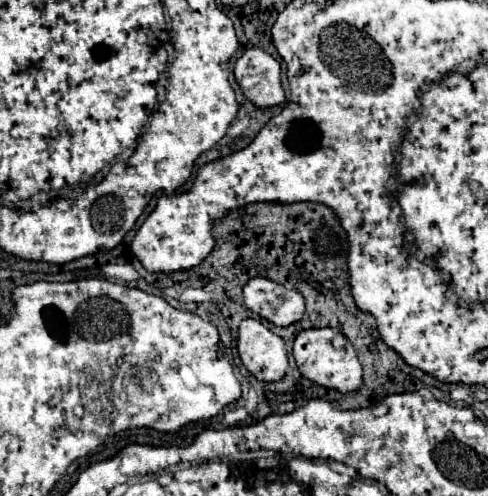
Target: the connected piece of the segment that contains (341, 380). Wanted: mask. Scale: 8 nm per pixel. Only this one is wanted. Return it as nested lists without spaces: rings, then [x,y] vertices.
[[[310,328],[302,330],[294,342],[294,360],[300,374],[324,388],[334,388],[338,392],[356,392],[362,380],[362,364],[358,362],[354,346],[336,328]]]

